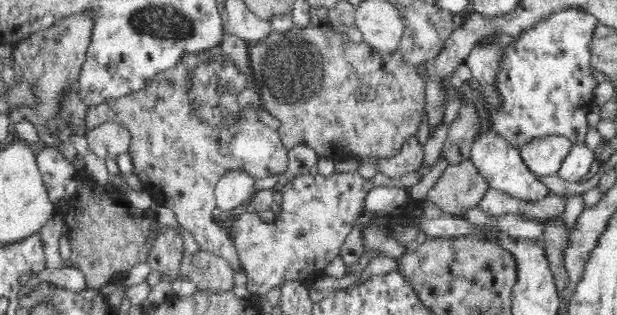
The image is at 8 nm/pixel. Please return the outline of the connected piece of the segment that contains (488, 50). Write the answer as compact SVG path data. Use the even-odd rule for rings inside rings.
M483 40L474 45L465 60L470 68L472 77L477 79L482 87L484 99L488 107L495 107L499 103L499 94L493 88L493 79L497 75L497 67L503 55L503 46L497 42L485 43Z

